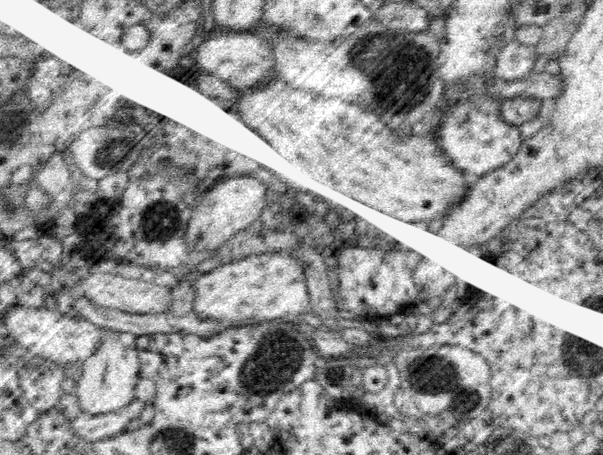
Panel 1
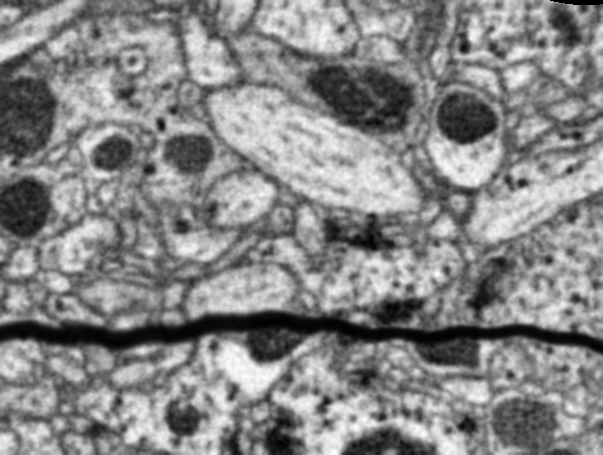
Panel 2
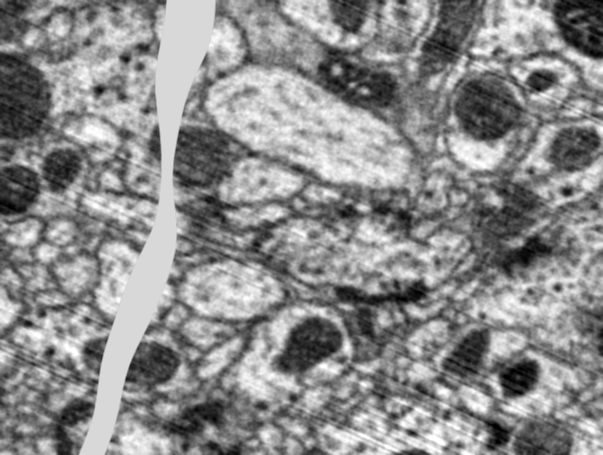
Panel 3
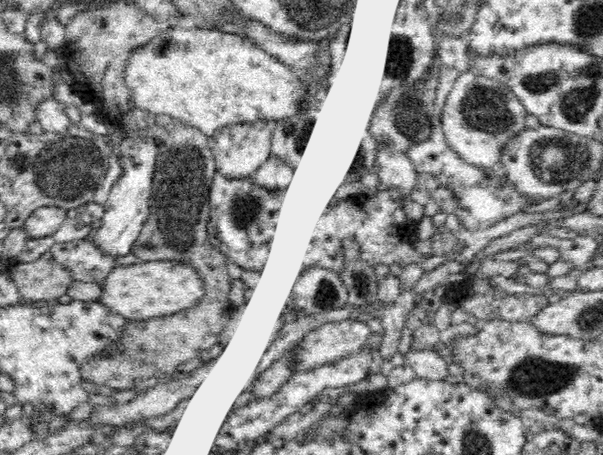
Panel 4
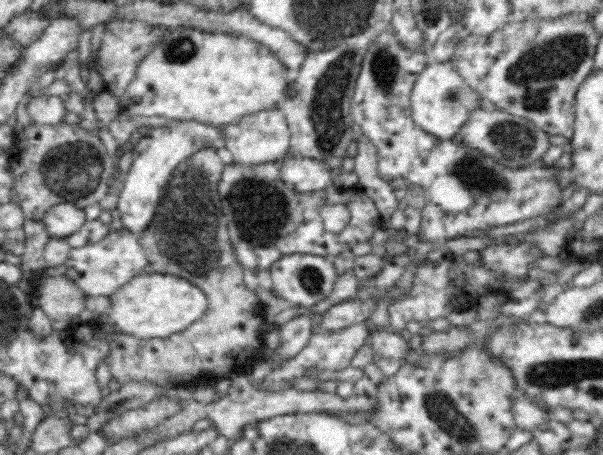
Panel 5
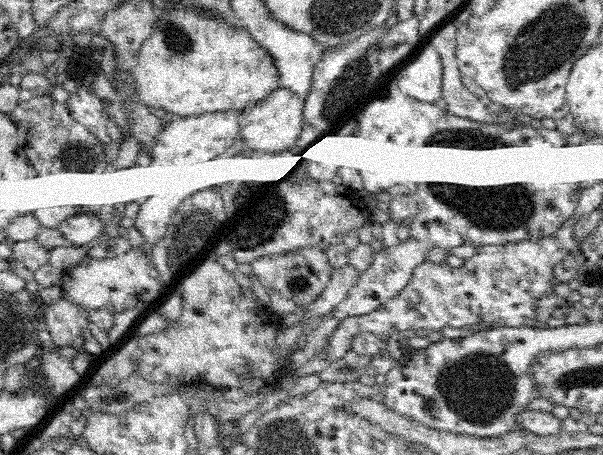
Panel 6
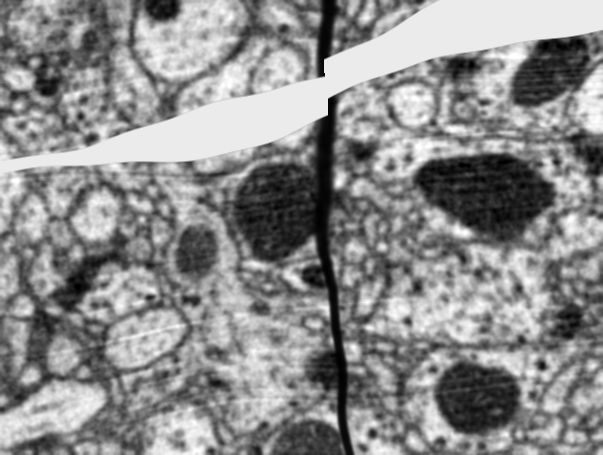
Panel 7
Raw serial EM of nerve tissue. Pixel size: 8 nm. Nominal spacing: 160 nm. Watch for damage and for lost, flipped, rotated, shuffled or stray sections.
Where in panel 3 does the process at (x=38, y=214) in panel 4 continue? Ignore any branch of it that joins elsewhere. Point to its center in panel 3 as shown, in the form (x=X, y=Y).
(x=26, y=233)

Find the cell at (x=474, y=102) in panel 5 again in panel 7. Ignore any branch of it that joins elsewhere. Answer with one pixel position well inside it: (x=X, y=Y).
(x=414, y=100)

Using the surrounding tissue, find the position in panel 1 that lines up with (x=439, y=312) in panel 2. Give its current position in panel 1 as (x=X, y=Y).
(x=432, y=311)

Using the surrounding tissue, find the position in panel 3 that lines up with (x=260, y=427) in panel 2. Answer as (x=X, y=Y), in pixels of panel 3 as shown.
(x=272, y=449)

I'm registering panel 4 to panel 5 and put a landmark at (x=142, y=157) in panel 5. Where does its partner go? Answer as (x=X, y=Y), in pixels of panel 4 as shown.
(x=136, y=154)

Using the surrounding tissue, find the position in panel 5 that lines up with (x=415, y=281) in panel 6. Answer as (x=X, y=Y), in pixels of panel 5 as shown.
(x=420, y=270)

